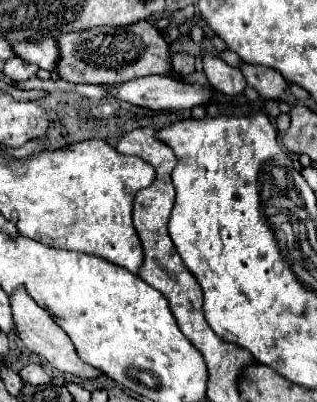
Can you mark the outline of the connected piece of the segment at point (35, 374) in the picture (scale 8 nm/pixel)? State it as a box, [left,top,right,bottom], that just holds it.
[20,364,64,384]

